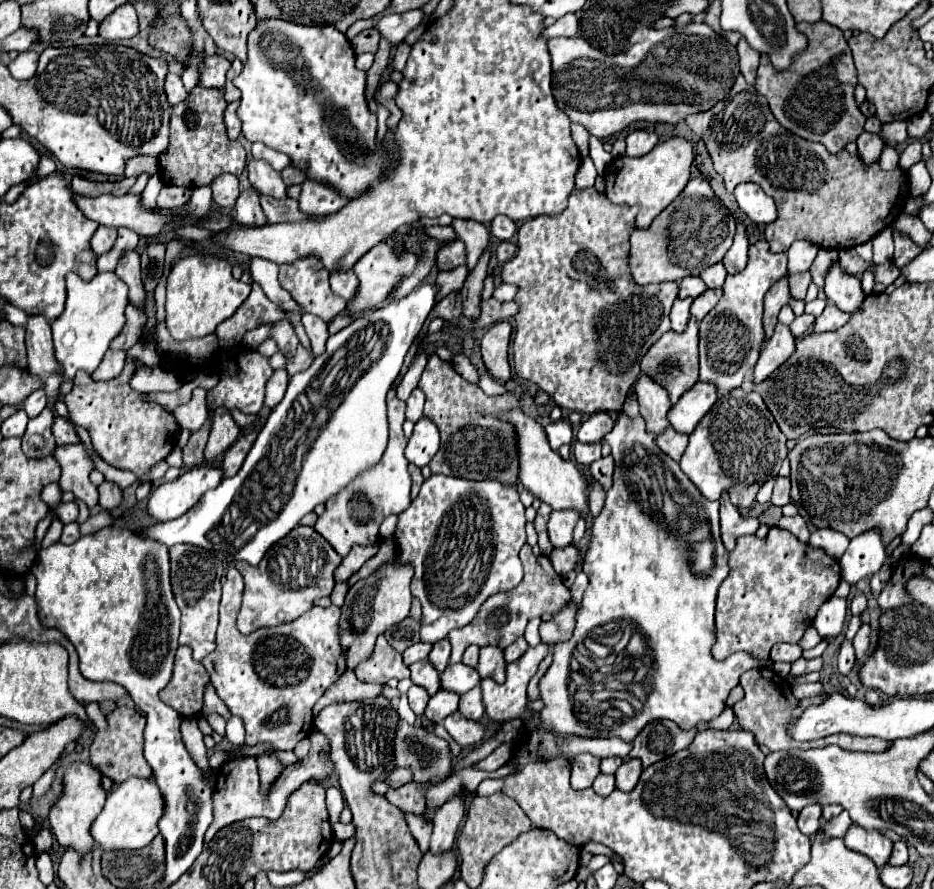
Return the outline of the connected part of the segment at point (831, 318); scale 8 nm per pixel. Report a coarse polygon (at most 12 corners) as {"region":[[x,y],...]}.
{"region":[[833,303],[815,319],[815,333],[835,331],[849,321]]}

